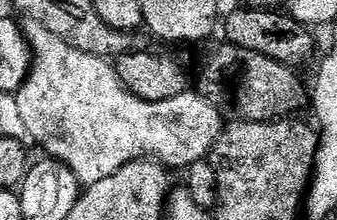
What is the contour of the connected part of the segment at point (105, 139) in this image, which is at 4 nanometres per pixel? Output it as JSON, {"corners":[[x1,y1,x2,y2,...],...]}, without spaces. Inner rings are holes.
{"corners":[[27,21,24,26,24,33,26,35,26,43,30,45,30,74,24,80,24,84,17,92,17,107,19,109,20,117,23,119,24,128,27,137,41,144,47,151,45,152,51,159,59,160,72,173,75,174,83,187,91,186,92,184,100,184,100,180,112,176,112,172,120,172,120,168,124,168,129,162,137,162,143,155,149,156,151,159,157,160,167,168,175,168,174,166,182,166,181,168,189,168,192,164,203,161,209,155,210,151,214,149,214,144,219,135,224,129,224,115,221,110,215,108,207,98,203,98,197,92,187,92,180,96,172,96,172,100,160,100,159,102,145,102,140,100,140,96,136,96,132,92,128,92,128,88,120,80,117,69,107,59,97,58,96,56,88,56,88,52,80,52,77,48,72,48,71,45,66,44,57,36,54,36,44,26]]}

